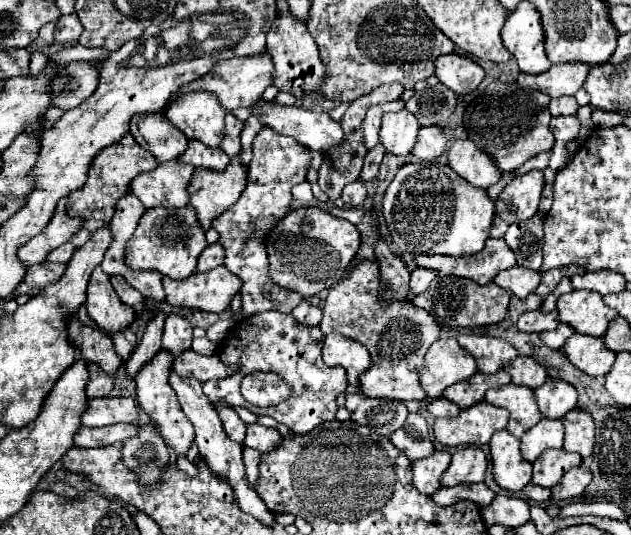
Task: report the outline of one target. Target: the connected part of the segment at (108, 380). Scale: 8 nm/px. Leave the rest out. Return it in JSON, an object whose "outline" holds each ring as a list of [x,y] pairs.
{"outline":[[[89,363],[89,387],[87,397],[107,397],[113,391],[113,377],[95,363]]]}

